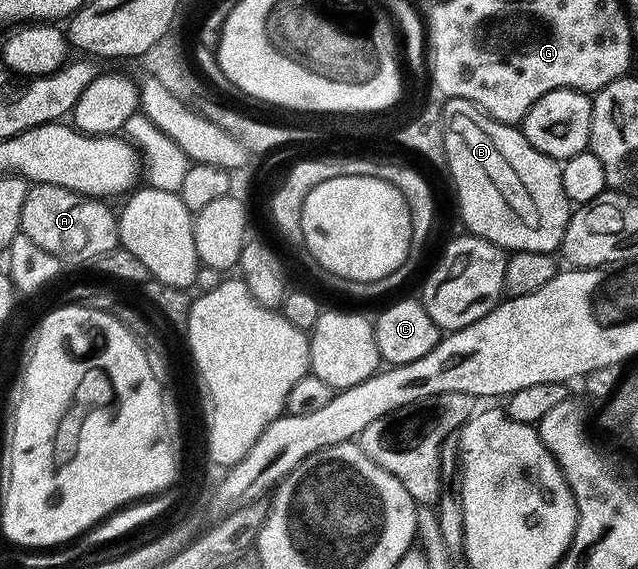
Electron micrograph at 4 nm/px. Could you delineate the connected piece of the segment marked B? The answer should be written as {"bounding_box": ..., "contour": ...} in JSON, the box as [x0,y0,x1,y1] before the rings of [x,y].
{"bounding_box":[440,99,572,252],"contour":[[[446,99],[440,107],[442,117],[442,140],[446,146],[446,167],[450,175],[454,178],[454,191],[458,194],[458,211],[462,214],[462,223],[467,232],[478,236],[479,239],[487,239],[489,243],[495,243],[498,247],[505,249],[507,252],[516,251],[549,251],[557,252],[562,246],[562,238],[566,232],[566,226],[572,214],[572,204],[564,193],[562,184],[562,169],[555,160],[549,159],[540,149],[533,147],[524,137],[524,133],[517,126],[509,123],[498,123],[491,119],[485,111],[481,111],[476,104],[470,103],[466,99]]]}

